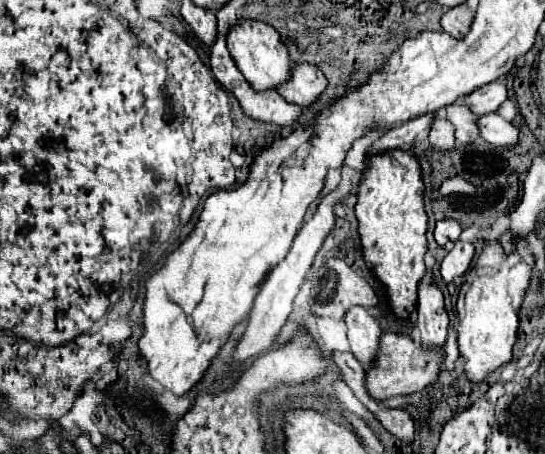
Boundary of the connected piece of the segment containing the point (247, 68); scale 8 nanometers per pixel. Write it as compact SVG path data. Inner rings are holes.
M238 20L236 26L232 26L226 34L226 44L228 50L236 62L236 66L240 68L240 72L244 74L244 78L256 88L256 90L264 90L264 88L276 88L280 82L288 80L290 76L290 68L292 62L288 58L288 50L286 46L280 42L278 32L258 20Z

